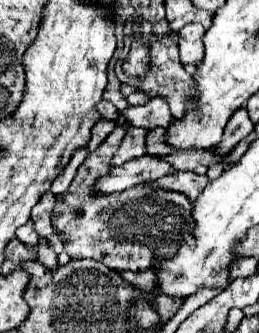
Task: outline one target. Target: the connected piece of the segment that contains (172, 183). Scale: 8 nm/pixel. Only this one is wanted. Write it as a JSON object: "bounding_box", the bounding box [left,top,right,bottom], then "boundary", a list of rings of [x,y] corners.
{"bounding_box":[154,171,208,201],"boundary":[[[178,171],[172,175],[166,175],[158,181],[154,181],[154,187],[164,187],[164,189],[172,189],[172,191],[180,191],[184,195],[188,195],[192,201],[202,193],[202,189],[208,185],[208,177],[206,175],[196,175],[194,171]]]}

